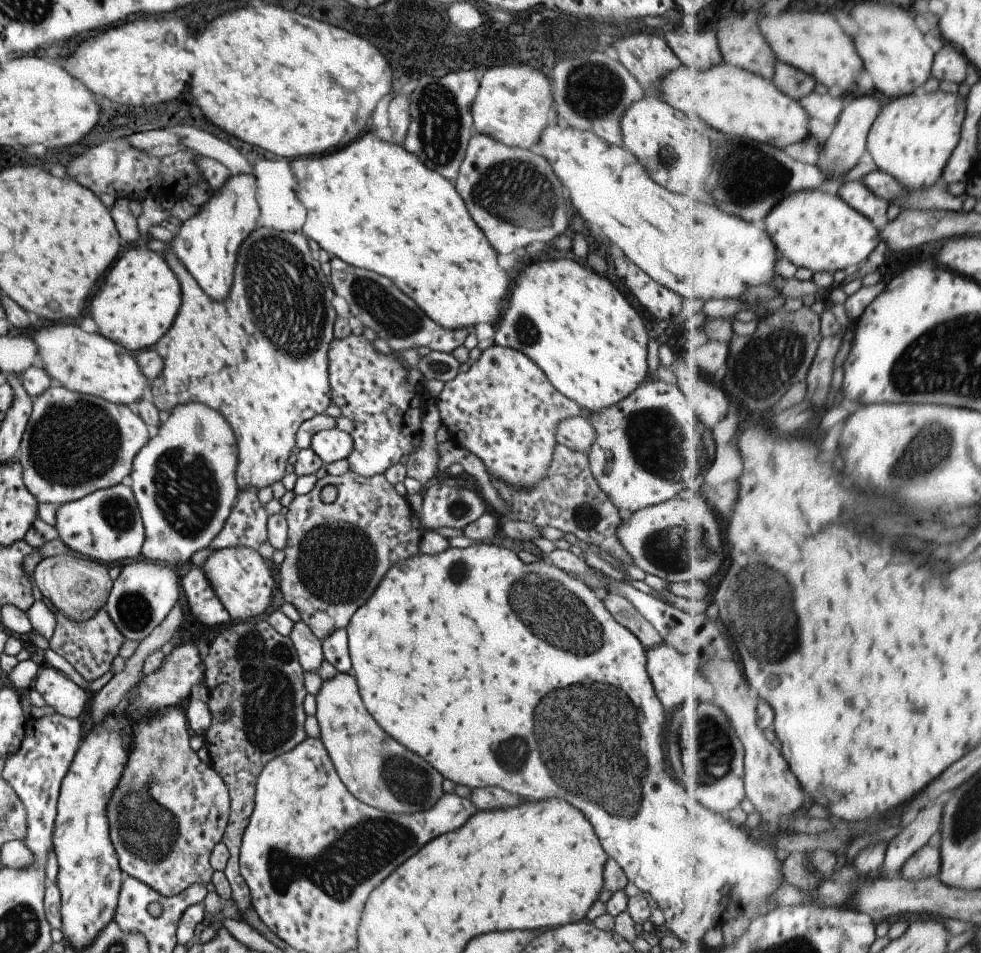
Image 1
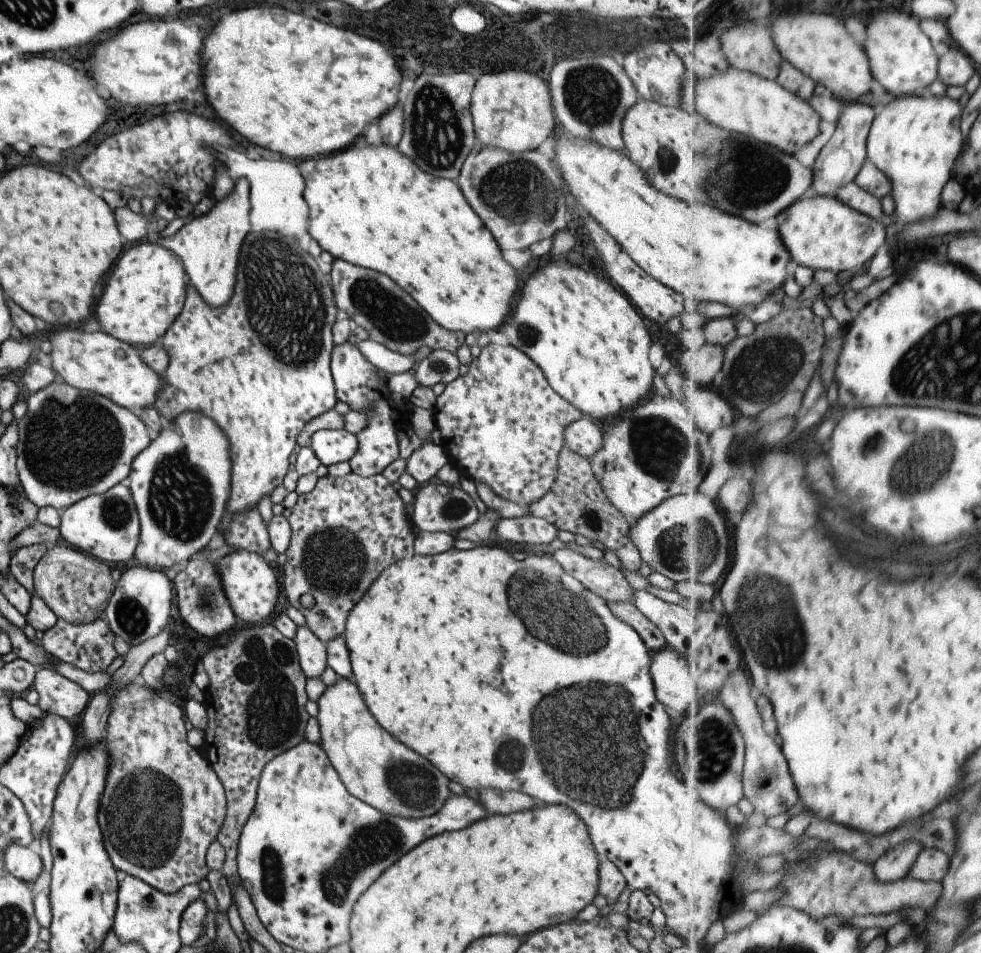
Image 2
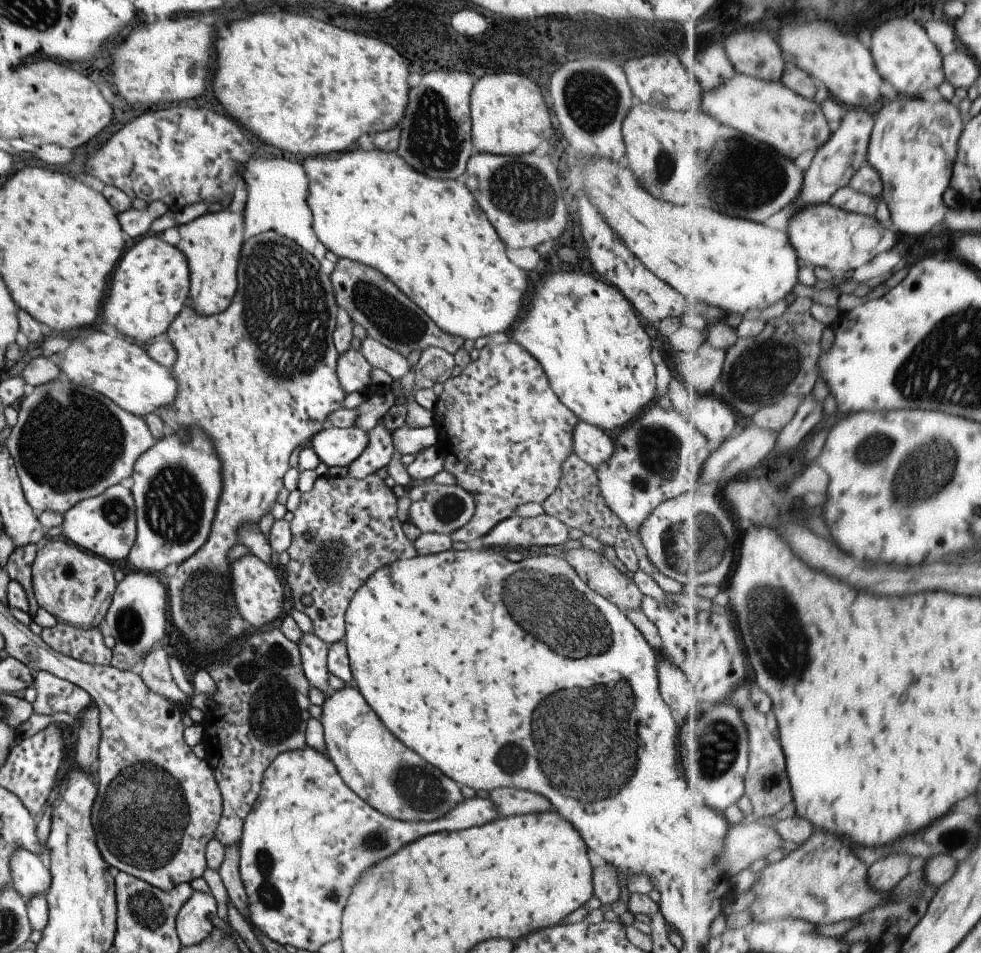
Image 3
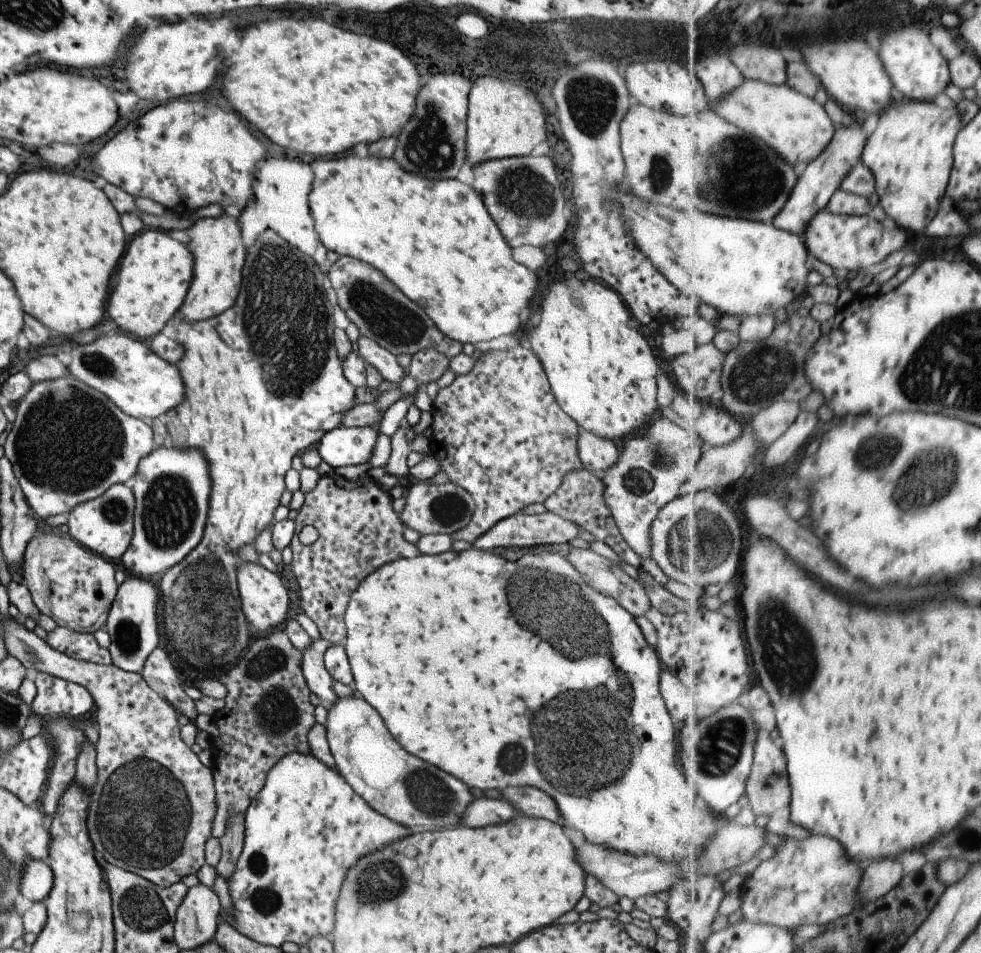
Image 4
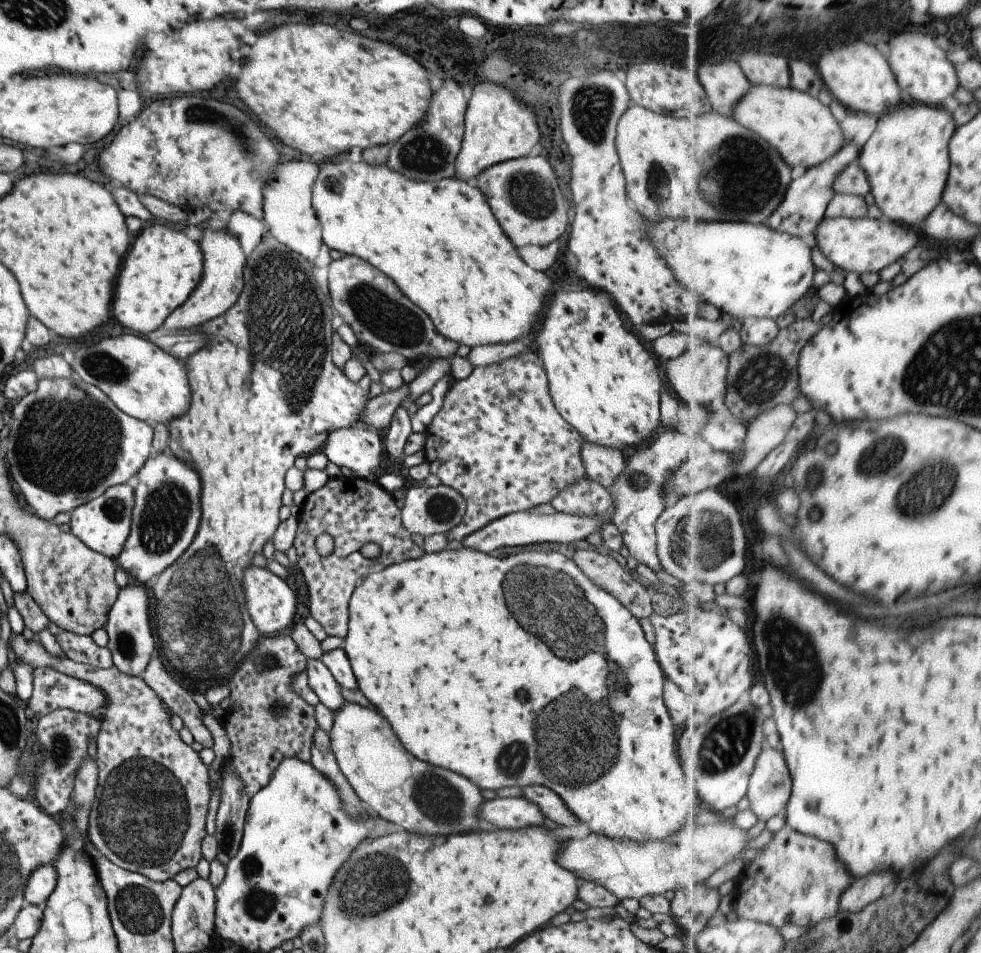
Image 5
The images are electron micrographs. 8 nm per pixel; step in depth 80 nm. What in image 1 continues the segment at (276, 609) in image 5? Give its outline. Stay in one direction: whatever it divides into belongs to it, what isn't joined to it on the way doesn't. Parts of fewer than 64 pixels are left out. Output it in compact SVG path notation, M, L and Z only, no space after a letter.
M243 546L213 549L201 568L231 620L249 620L267 610L273 594L273 578L256 550Z

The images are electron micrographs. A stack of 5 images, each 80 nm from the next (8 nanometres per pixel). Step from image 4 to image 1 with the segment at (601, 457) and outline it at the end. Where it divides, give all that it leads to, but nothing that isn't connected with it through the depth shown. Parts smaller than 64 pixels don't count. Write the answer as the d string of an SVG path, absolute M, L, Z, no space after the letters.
M585 413L575 418L565 418L557 424L555 442L571 451L587 454L595 440L595 430Z

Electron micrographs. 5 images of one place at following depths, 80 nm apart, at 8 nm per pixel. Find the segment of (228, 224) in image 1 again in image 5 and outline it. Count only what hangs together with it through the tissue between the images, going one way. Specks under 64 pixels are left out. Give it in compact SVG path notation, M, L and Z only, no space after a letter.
M199 226L199 229L202 231L201 239L197 242L202 256L199 282L196 282L187 300L167 315L162 324L165 328L177 328L182 332L198 328L233 306L241 292L242 270L246 259L241 251L240 242L233 236L233 231L228 233L224 228L210 229L203 226Z

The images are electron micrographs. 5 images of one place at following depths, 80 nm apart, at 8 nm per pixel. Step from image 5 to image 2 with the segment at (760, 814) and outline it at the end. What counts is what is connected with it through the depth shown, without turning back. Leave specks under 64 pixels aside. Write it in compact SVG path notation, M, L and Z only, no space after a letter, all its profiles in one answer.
M737 670L731 674L731 682L727 682L727 690L721 690L714 700L721 700L738 723L739 731L743 734L746 743L746 766L744 770L745 798L752 804L754 811L765 817L773 817L786 813L799 802L798 787L795 785L783 750L767 732L763 726L763 718L759 714L757 702L755 702L756 689L747 674L743 670Z

